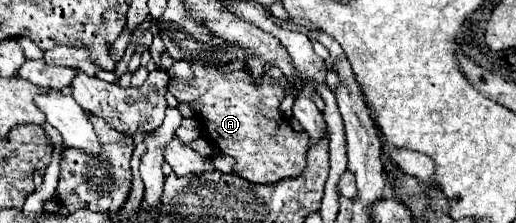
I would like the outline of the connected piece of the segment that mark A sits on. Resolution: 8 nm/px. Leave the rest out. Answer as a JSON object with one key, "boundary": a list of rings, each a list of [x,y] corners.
{"boundary":[[[192,64],[194,84],[182,84],[170,80],[168,90],[178,102],[188,102],[202,126],[202,132],[212,140],[222,154],[236,158],[236,174],[254,184],[272,184],[284,178],[296,178],[306,168],[304,154],[310,148],[310,140],[304,132],[294,132],[288,126],[286,116],[278,110],[286,90],[274,82],[270,72],[260,76],[260,84],[254,82],[246,70],[222,74],[216,68]]]}

